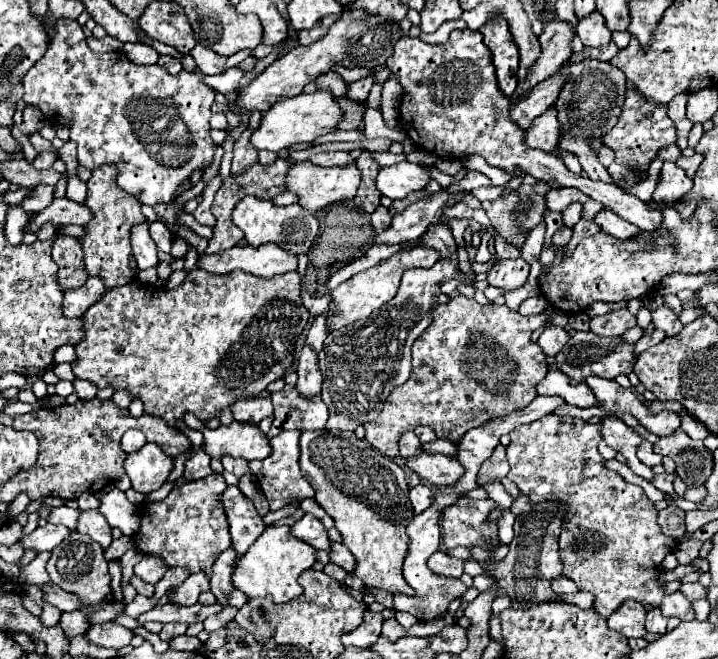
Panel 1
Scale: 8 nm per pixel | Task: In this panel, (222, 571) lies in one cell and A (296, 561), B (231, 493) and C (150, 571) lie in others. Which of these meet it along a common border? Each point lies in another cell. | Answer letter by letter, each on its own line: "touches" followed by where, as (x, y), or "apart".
A: touches (233, 572)
B: touches (234, 551)
C: apart

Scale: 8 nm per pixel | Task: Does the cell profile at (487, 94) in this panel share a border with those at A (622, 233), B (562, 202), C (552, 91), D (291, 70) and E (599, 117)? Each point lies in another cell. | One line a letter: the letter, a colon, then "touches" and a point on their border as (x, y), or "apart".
A: touches (622, 218)
B: touches (579, 190)
C: touches (511, 119)
D: touches (393, 49)
E: touches (598, 180)

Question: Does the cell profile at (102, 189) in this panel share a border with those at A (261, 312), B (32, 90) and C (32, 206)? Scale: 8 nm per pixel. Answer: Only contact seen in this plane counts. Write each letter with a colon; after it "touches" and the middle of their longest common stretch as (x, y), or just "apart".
A: touches (121, 285)
B: touches (117, 183)
C: apart

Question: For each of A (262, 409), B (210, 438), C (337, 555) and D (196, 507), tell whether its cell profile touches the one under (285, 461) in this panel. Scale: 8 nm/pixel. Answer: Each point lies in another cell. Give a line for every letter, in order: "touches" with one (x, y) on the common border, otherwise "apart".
A: apart
B: touches (265, 457)
C: apart
D: apart

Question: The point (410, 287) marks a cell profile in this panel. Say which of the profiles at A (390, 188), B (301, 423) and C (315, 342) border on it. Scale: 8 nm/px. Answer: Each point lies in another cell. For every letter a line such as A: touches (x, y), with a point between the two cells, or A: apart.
A: apart
B: touches (327, 409)
C: touches (324, 342)

